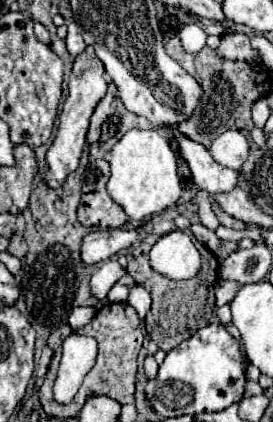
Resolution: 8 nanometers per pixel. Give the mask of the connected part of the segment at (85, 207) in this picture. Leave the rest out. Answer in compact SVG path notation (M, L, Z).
M95 160L89 164L83 178L83 194L77 210L79 222L87 228L121 228L127 224L127 214L123 208L111 200L107 194L109 180L109 164L105 160Z

